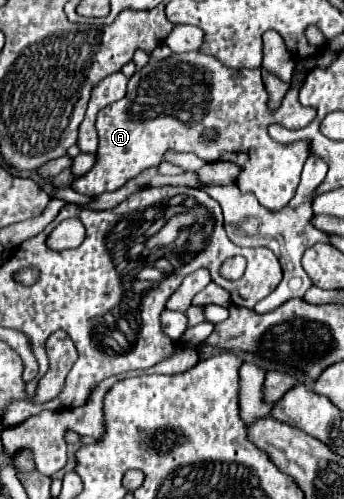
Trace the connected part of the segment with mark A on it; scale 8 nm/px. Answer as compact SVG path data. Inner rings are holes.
M198 51L192 53L182 53L182 55L170 55L162 61L150 61L142 69L138 69L130 79L128 79L128 91L126 95L104 107L98 113L96 119L96 131L100 137L98 145L98 161L92 167L90 173L84 177L78 177L72 181L72 189L82 193L82 195L102 195L106 191L116 191L122 185L126 185L130 179L138 177L142 171L150 167L158 167L164 161L164 155L168 151L176 153L196 153L204 161L234 161L242 167L242 173L238 175L238 187L242 191L254 191L256 199L260 201L262 207L270 211L280 211L290 203L290 199L296 193L300 173L304 167L304 161L308 157L308 145L302 143L292 143L292 145L278 145L274 143L266 127L274 123L282 123L286 127L304 127L314 119L314 109L302 107L298 103L298 87L292 85L290 91L286 93L280 109L276 113L270 113L266 109L268 93L262 83L260 67L256 69L226 69L220 65L220 61L214 61L214 57L206 57ZM214 129L214 141L204 139L204 131Z

